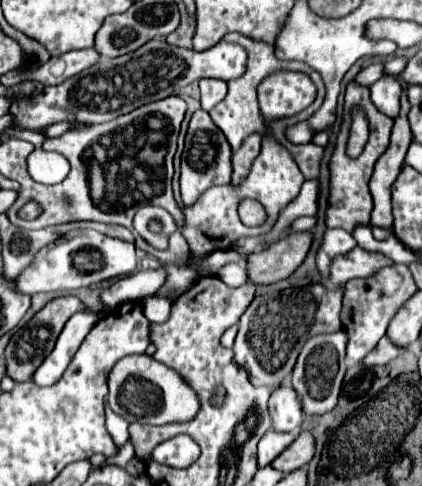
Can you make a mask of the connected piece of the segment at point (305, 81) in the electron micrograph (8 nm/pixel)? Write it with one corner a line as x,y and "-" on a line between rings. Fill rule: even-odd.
275,71
259,83
257,93
265,119
277,119
295,115
303,111
303,107
311,105
316,87
307,75
299,75
295,71

